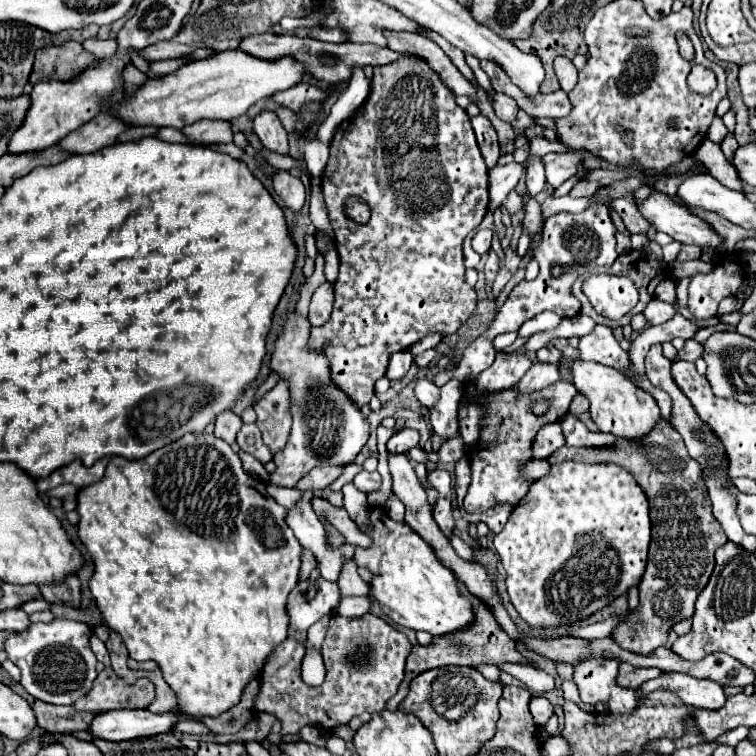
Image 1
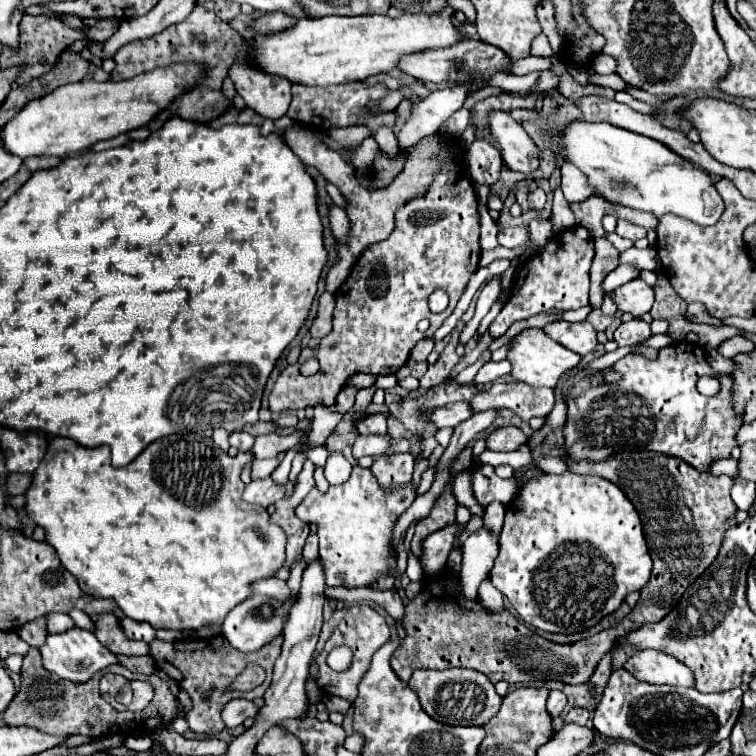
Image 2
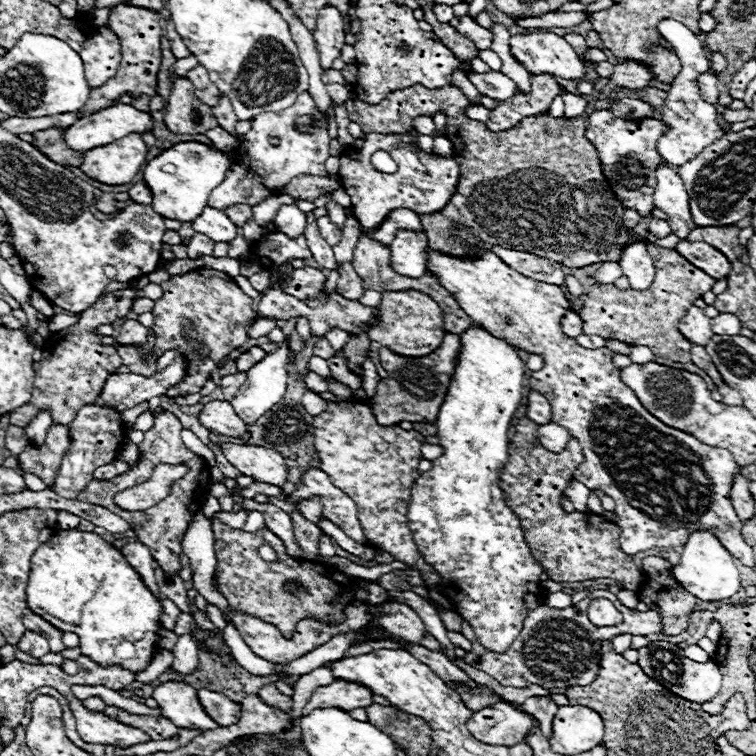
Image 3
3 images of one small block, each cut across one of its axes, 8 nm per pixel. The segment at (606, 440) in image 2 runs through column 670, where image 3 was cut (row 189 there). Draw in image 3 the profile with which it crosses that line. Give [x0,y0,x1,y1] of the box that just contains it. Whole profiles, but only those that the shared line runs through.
[340,130,460,230]

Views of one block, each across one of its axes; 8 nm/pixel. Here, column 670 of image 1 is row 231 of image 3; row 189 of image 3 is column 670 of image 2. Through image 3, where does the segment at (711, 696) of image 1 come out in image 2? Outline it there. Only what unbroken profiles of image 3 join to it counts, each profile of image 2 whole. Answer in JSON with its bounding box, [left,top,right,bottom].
[624,650,692,686]

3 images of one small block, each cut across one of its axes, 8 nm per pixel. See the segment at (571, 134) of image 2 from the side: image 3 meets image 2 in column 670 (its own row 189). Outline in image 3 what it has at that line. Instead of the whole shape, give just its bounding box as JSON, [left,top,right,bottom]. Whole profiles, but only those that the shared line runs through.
[144,142,234,222]

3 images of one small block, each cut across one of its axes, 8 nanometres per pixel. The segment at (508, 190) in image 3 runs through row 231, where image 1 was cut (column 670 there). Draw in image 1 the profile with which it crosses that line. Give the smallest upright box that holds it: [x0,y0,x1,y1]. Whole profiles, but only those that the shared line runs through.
[546,420,726,654]

